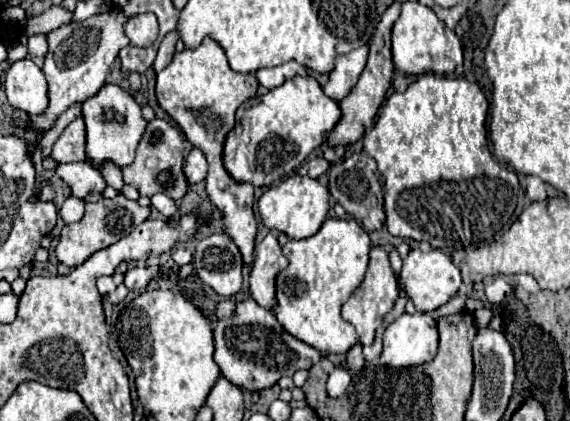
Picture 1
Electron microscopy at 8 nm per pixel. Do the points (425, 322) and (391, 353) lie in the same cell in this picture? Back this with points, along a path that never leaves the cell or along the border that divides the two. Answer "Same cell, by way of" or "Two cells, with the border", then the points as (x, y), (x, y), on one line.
Same cell, by way of (412, 344)

